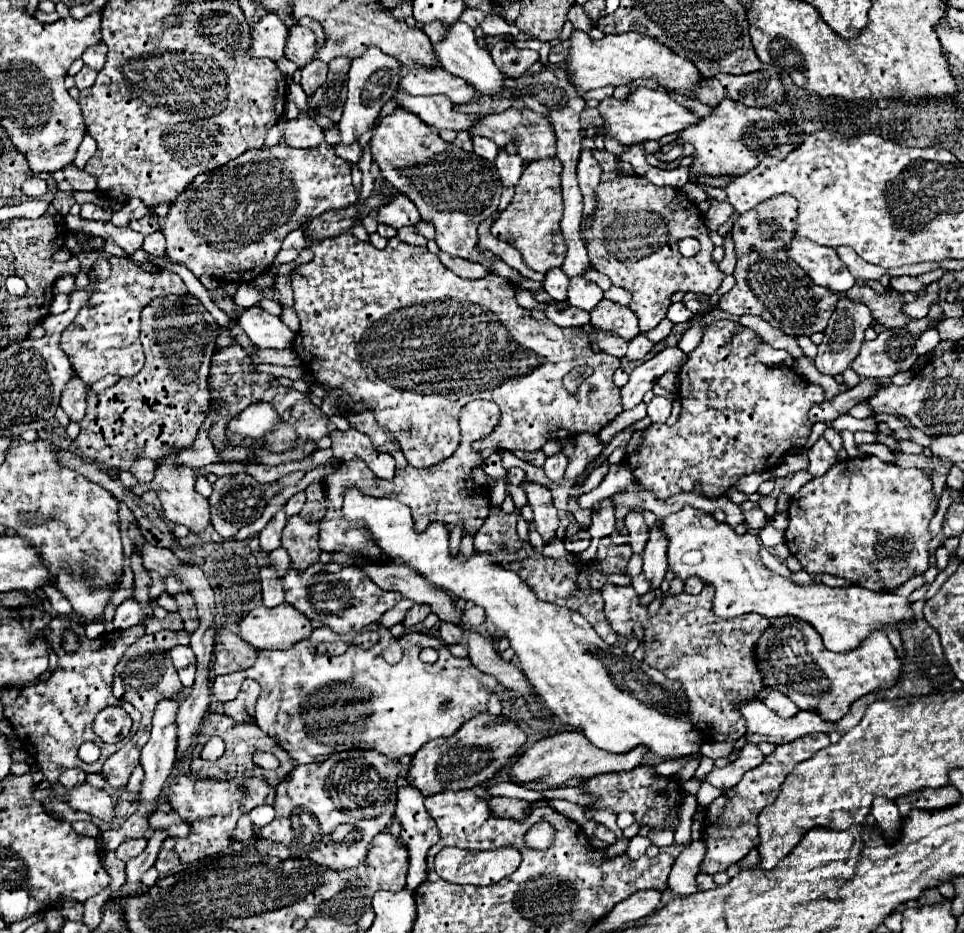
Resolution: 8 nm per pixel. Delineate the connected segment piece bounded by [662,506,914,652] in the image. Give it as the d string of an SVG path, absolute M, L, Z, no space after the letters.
M684 506L680 512L664 518L662 528L668 536L668 564L676 578L686 580L690 576L700 576L704 584L714 584L714 614L720 618L736 618L750 612L766 618L794 616L812 624L822 636L824 646L832 652L858 648L874 630L884 630L888 626L898 628L900 624L914 622L910 600L898 594L872 592L862 586L828 588L824 584L798 586L790 582L760 562L760 542L754 534L738 536L728 524L718 524L712 514L698 512L692 506Z

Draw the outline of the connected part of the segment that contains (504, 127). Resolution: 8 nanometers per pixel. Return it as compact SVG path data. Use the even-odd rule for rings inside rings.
M510 108L502 114L490 114L480 120L478 126L470 130L470 134L480 134L490 140L494 140L500 148L504 148L510 142L518 142L518 154L522 160L542 160L542 158L552 158L556 156L556 136L552 132L552 122L546 116L538 116L530 108Z

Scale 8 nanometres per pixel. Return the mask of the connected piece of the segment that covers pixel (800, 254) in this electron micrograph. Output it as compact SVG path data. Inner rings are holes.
M796 236L786 248L786 254L796 260L800 268L804 268L814 284L820 284L834 292L846 292L856 284L854 276L848 272L846 264L840 260L834 248L804 240L804 236Z

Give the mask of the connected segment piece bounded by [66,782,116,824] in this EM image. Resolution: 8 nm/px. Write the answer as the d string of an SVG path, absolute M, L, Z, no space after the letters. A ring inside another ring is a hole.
M80 784L76 788L72 788L68 794L66 794L66 802L74 808L74 810L82 810L82 812L88 812L90 816L110 824L116 816L116 810L114 810L114 800L112 796L106 792L106 790L98 790L90 784Z

